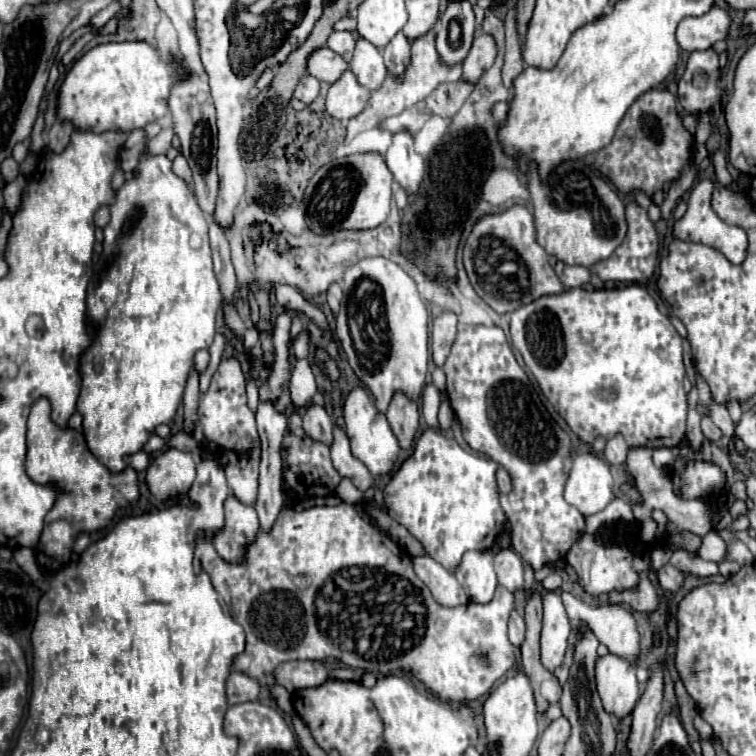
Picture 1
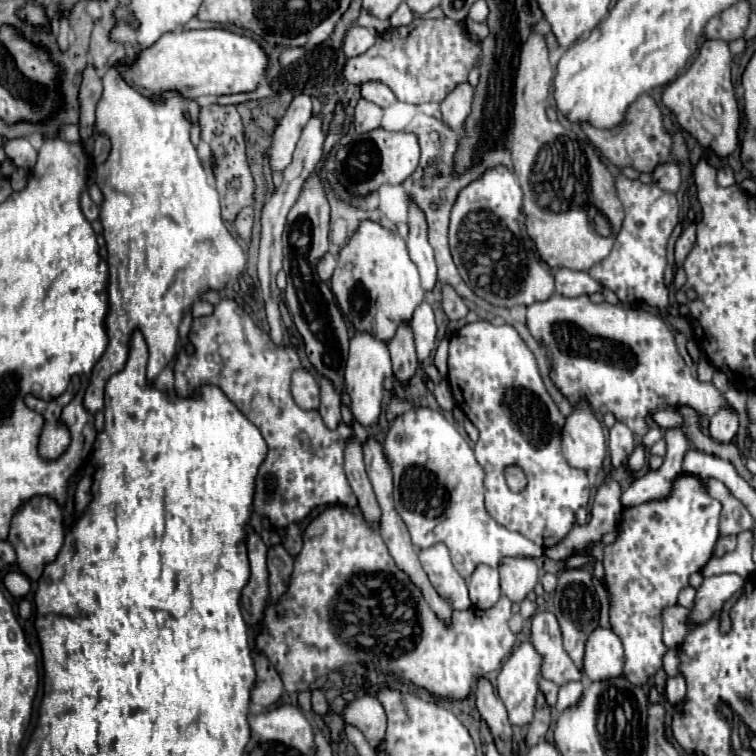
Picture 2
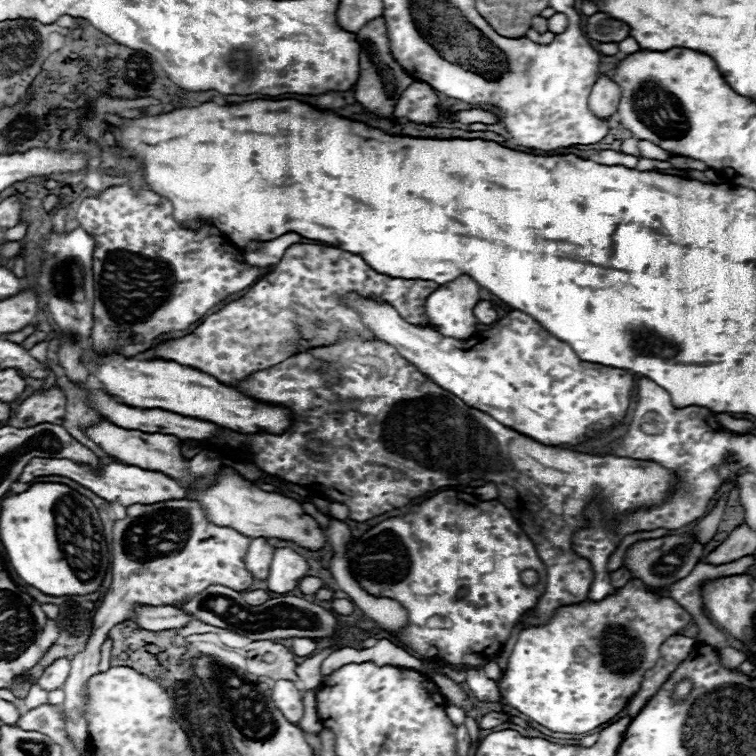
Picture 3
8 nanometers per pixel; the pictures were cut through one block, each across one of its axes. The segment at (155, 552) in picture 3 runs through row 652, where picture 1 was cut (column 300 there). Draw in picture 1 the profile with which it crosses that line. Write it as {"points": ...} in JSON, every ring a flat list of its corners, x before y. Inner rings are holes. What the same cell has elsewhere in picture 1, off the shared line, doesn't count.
{"points":[[304,74,304,76,300,78,296,90,294,90,294,98,302,100,304,104,312,104,312,102,316,100,318,92,320,92,320,82,318,82,314,76]]}

